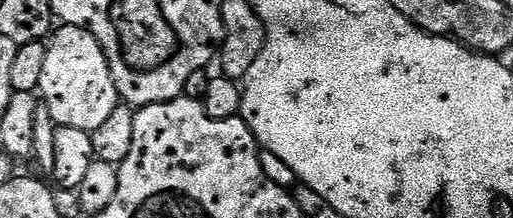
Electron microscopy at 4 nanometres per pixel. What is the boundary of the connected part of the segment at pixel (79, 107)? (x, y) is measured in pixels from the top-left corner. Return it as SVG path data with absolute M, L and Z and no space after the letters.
M61 25L48 38L39 97L57 126L79 127L79 131L91 134L117 109L119 98L109 64L87 29Z

